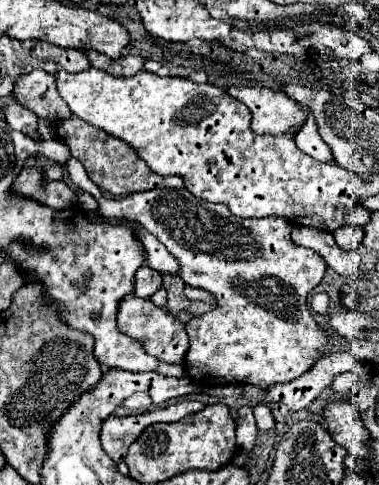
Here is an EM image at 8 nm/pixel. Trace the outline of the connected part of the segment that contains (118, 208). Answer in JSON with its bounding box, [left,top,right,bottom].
[66,157,329,386]

